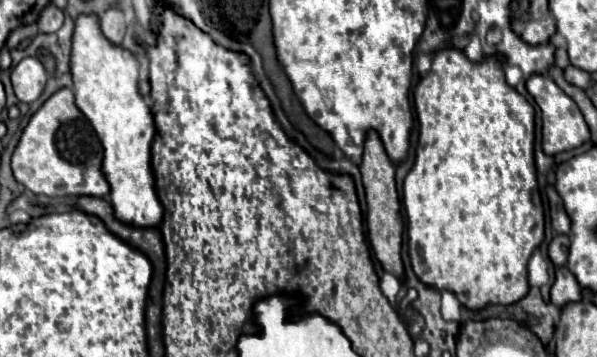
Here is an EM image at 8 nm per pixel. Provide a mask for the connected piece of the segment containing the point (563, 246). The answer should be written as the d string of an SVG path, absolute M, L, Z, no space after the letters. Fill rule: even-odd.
M556 235L548 247L548 255L554 265L566 265L568 261L568 237L566 235Z

